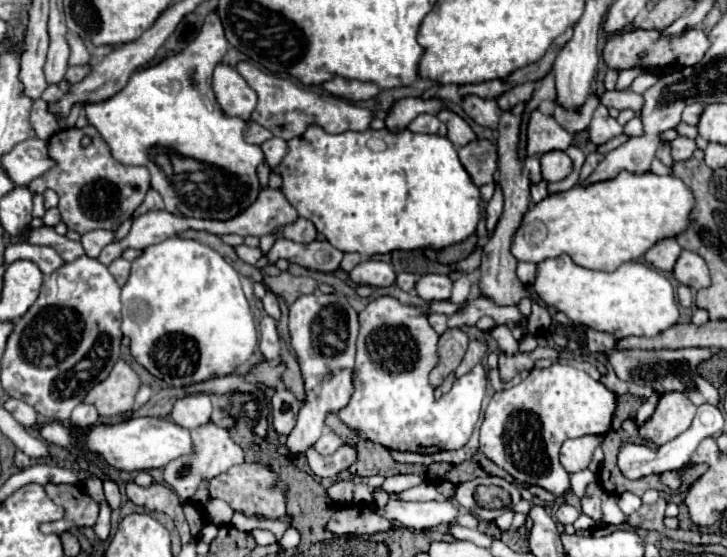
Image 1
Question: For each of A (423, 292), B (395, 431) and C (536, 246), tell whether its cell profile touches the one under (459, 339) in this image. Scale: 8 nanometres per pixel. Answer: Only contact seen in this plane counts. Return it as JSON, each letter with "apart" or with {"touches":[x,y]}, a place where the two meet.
{"A":"apart","B":{"touches":[436,364]},"C":"apart"}

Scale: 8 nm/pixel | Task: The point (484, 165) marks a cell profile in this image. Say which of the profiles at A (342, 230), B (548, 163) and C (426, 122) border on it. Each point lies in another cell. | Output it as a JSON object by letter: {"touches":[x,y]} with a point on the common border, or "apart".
{"A":{"touches":[465,169]},"B":"apart","C":"apart"}

